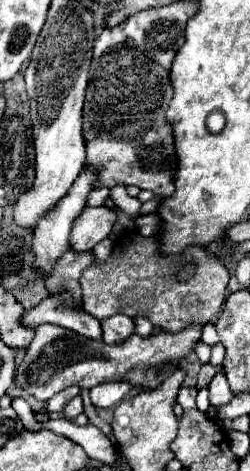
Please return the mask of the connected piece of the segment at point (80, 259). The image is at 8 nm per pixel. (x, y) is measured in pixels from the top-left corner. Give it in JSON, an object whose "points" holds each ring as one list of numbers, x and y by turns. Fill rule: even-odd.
{"points":[[68,249,58,263,54,265,50,277,46,279,46,289,50,293,58,293,58,291,70,291,74,295,74,299,80,303,80,275,86,267,90,267,94,261,92,253,76,253,72,249]]}

